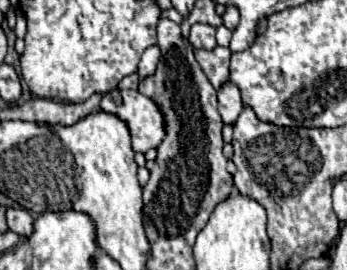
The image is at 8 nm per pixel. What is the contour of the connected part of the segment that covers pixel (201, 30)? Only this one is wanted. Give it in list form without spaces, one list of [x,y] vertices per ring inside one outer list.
[[[192,24],[190,28],[190,44],[192,48],[204,48],[204,50],[212,50],[216,48],[216,38],[214,38],[216,30],[208,24]]]

